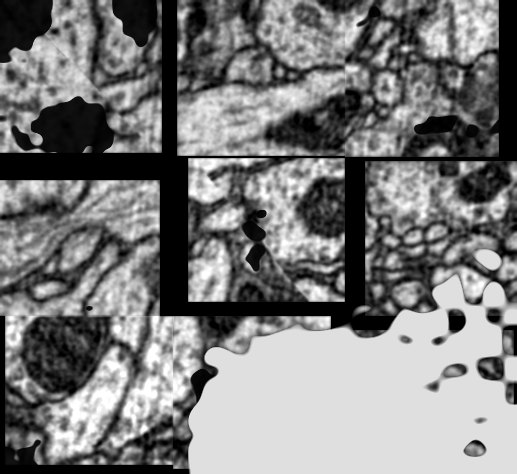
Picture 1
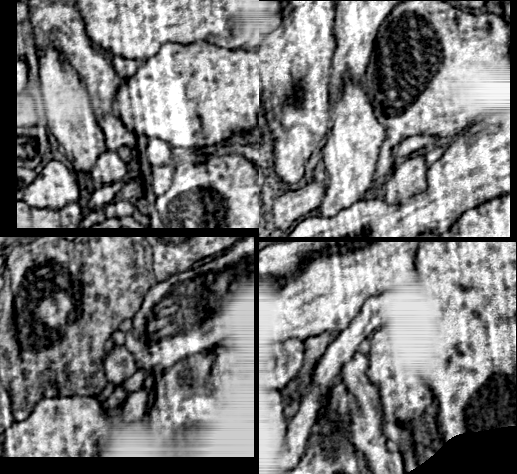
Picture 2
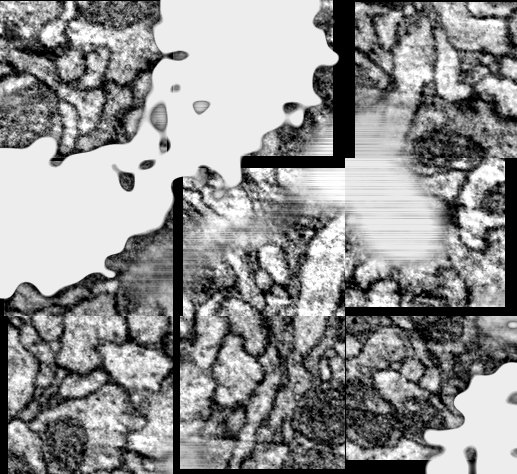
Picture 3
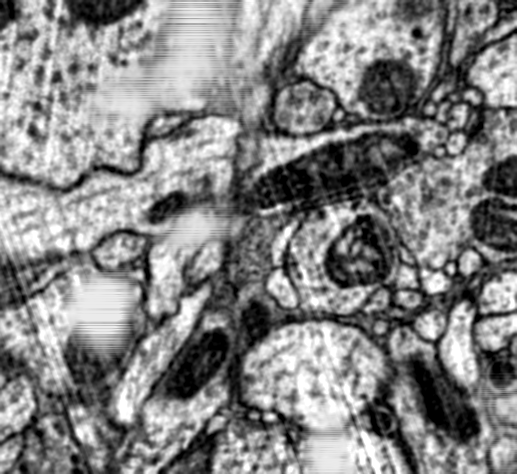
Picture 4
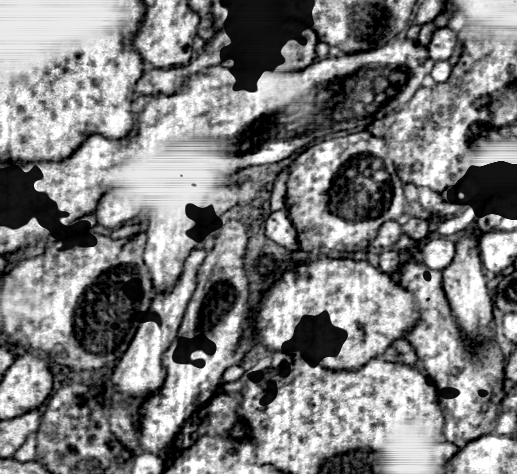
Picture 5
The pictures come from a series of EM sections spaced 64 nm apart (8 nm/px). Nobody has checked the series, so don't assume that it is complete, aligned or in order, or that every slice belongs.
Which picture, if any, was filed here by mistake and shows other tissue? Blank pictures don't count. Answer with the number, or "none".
3

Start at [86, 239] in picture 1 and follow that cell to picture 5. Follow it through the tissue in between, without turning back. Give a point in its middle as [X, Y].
[119, 204]

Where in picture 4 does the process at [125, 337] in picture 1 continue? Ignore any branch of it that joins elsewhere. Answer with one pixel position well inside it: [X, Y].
[168, 260]

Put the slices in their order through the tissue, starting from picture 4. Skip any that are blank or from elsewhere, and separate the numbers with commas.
4, 5, 2, 1

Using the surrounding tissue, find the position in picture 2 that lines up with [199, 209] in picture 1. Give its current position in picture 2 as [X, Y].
[315, 213]

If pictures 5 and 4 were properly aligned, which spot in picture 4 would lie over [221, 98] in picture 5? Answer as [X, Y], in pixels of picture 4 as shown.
[233, 149]

